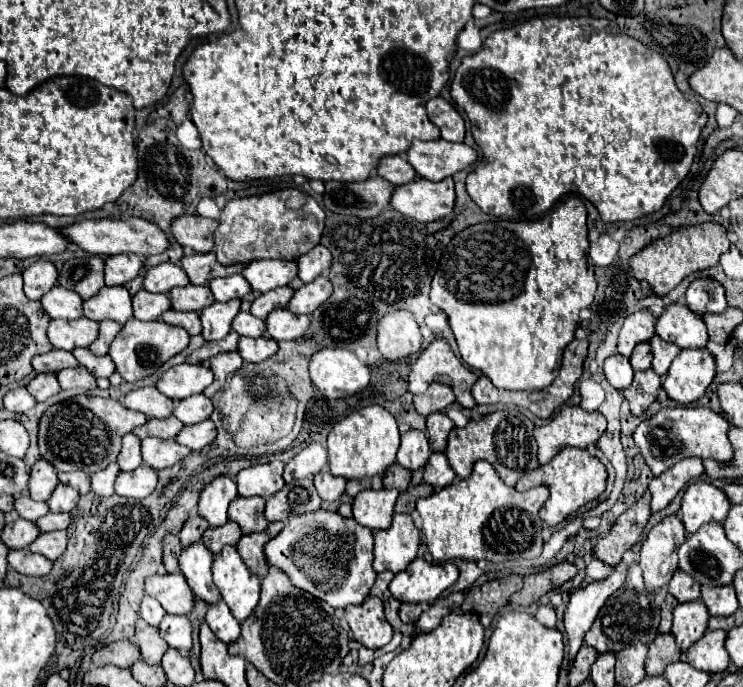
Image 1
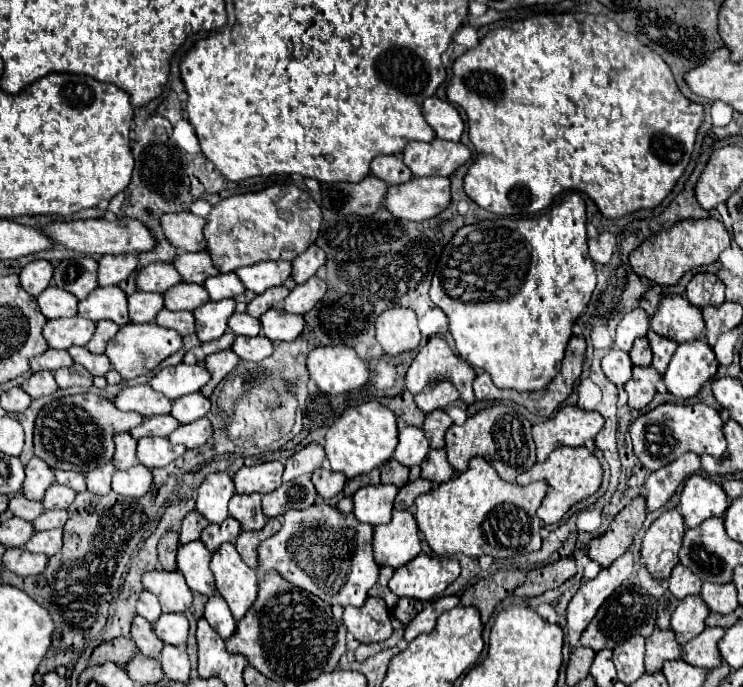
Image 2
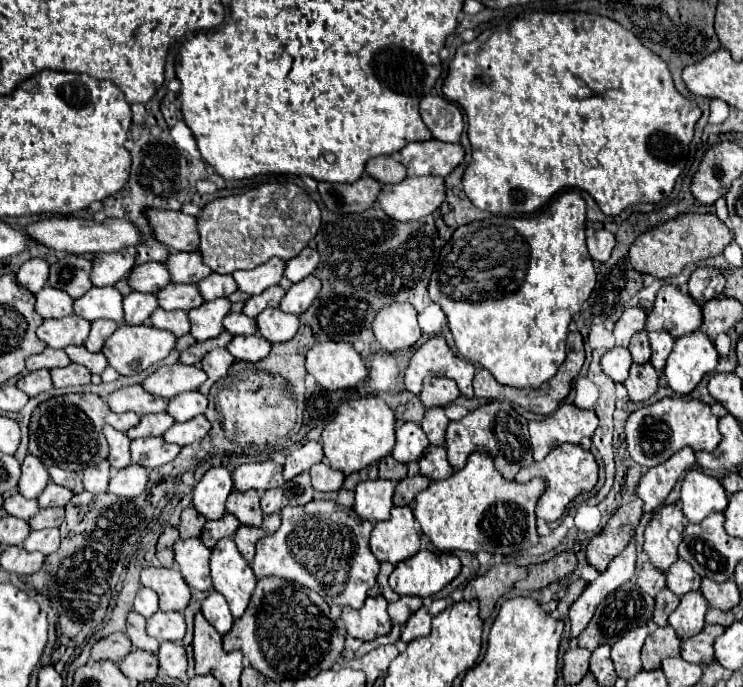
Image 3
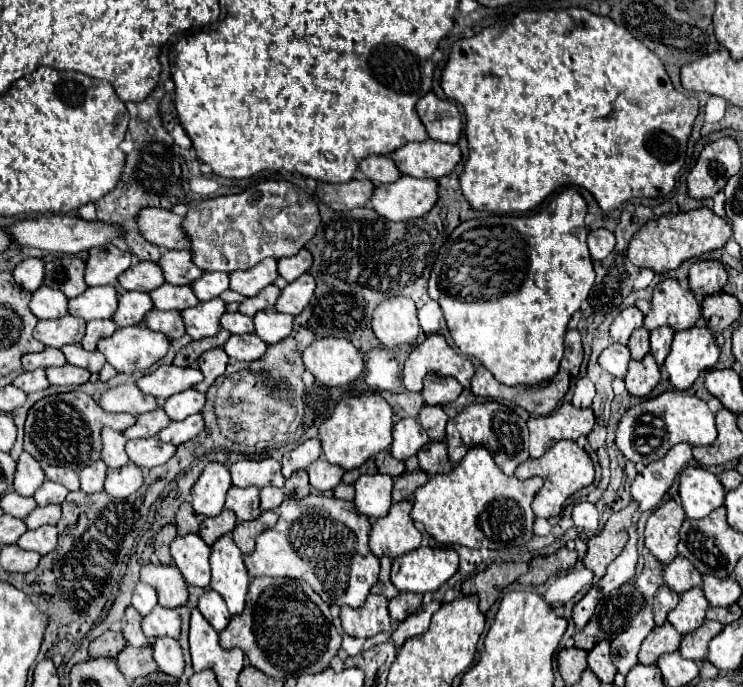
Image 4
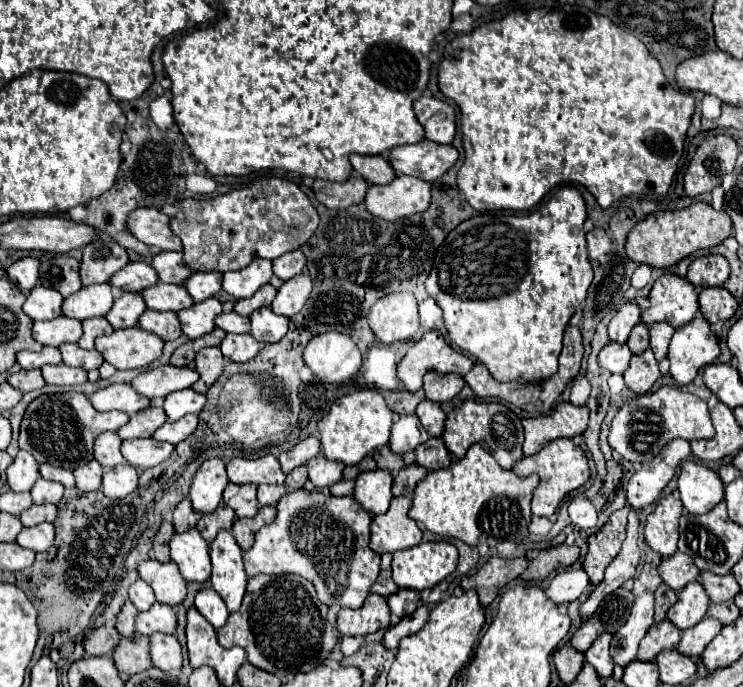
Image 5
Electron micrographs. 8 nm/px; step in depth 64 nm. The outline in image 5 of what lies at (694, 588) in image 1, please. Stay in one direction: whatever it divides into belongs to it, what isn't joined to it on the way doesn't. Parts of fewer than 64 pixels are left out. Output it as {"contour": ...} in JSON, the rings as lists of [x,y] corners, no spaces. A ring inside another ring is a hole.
{"contour":[[[676,552],[672,558],[662,560],[658,572],[674,592],[680,592],[686,584],[696,582],[700,578],[700,570],[692,562],[692,558],[684,552]]]}

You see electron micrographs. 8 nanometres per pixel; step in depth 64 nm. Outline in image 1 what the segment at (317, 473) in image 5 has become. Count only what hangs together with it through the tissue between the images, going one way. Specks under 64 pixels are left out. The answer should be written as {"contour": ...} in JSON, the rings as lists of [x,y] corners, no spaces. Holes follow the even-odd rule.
{"contour":[[[320,472],[314,476],[314,486],[322,500],[340,500],[346,490],[346,480],[340,476],[332,476],[330,472]]]}

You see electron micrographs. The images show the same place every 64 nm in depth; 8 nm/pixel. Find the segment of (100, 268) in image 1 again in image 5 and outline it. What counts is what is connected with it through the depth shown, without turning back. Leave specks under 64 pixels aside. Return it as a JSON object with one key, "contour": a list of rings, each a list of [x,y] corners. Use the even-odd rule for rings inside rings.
{"contour":[[[64,254],[42,258],[40,284],[58,290],[64,298],[82,288],[80,284],[80,260]]]}

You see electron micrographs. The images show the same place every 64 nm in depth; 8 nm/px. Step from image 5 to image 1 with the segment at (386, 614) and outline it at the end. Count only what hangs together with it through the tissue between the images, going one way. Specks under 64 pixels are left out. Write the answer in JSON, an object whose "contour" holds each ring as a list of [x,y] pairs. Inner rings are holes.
{"contour":[[[368,596],[364,604],[348,606],[344,612],[352,638],[366,648],[382,648],[392,640],[392,626],[384,618],[384,602],[378,596]]]}

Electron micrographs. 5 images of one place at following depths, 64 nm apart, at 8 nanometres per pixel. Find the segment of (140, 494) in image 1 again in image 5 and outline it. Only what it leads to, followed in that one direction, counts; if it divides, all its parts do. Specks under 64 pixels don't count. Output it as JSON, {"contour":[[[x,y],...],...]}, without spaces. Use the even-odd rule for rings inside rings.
{"contour":[[[120,464],[104,472],[102,492],[108,498],[126,498],[138,488],[138,470],[130,464]]]}

